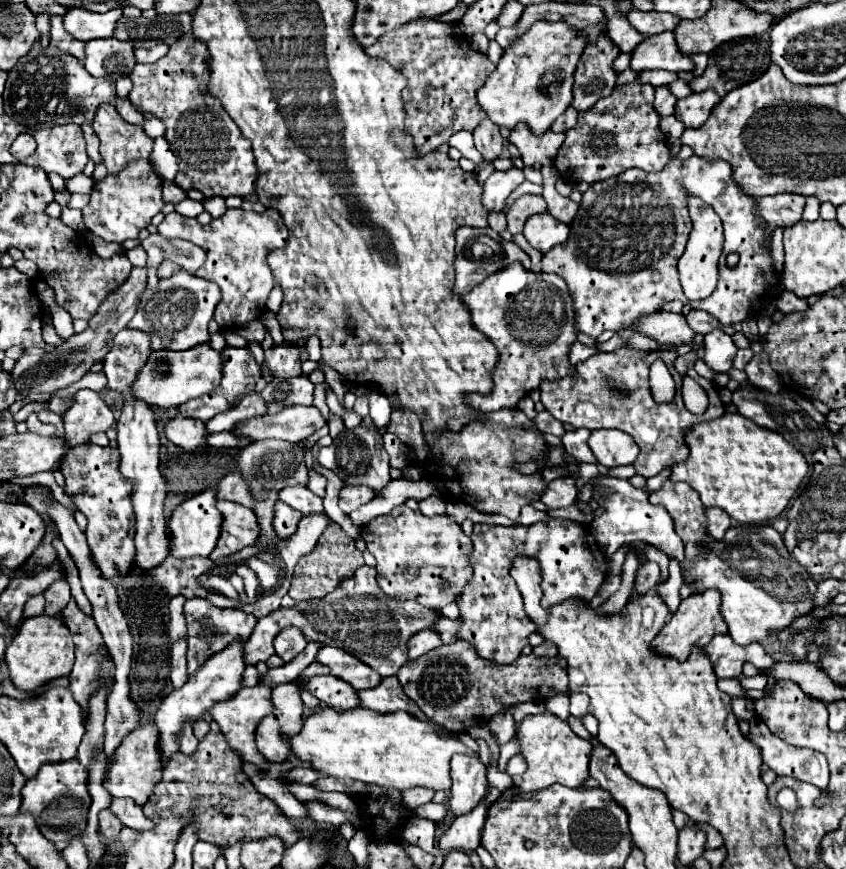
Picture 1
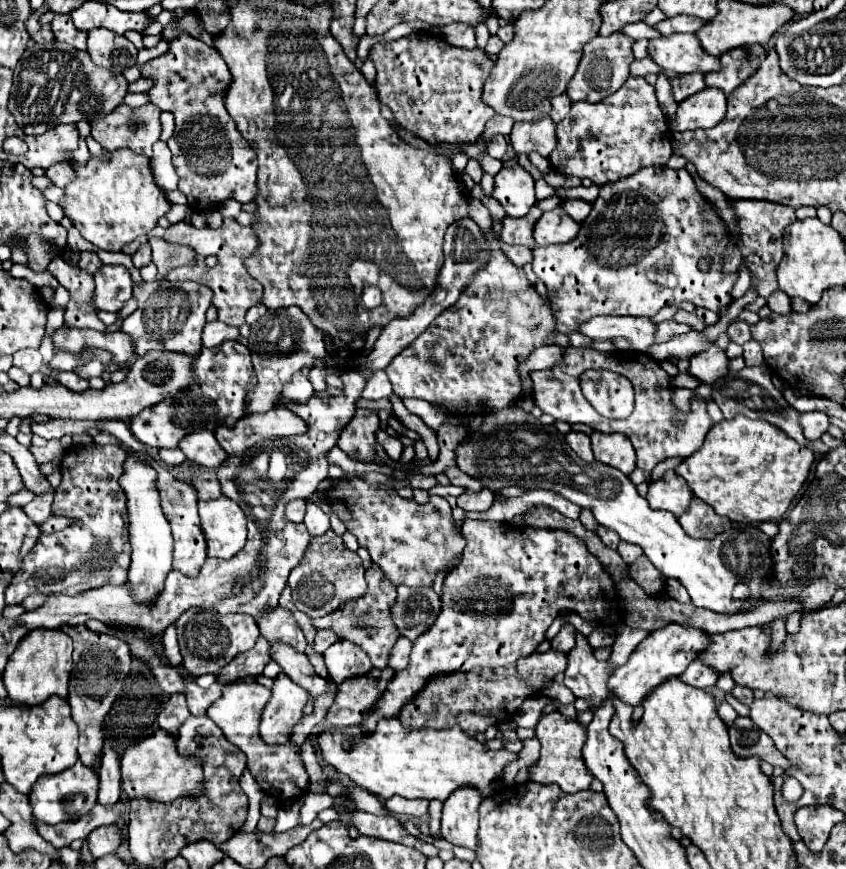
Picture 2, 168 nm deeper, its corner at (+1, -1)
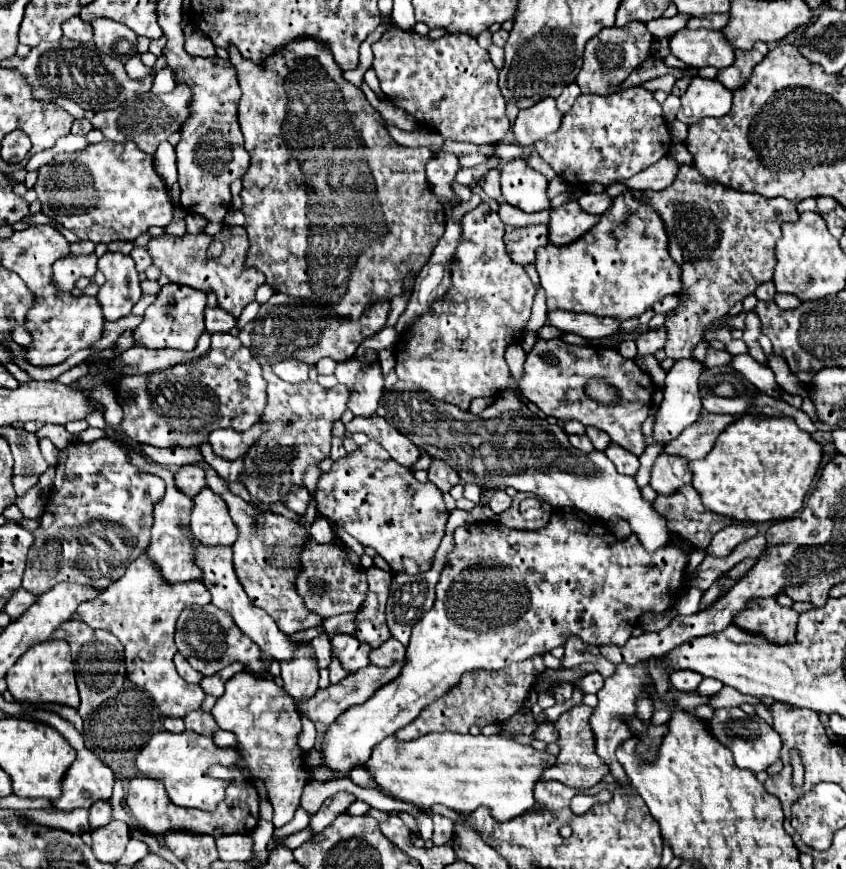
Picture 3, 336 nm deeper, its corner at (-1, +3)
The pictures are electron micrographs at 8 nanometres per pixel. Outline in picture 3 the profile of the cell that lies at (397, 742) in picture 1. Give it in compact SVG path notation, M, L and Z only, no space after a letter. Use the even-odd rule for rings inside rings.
M426 734L412 742L396 742L396 738L384 738L368 760L368 772L372 772L378 786L404 802L430 810L434 804L444 804L458 814L470 814L480 806L486 806L498 822L508 822L526 812L538 810L540 804L534 798L534 786L544 768L556 766L556 756L550 752L538 752L532 746L514 742L508 736L472 736L472 734Z

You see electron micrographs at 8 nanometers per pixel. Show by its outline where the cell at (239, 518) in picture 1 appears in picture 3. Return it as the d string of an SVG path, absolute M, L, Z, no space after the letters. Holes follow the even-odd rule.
M202 488L192 502L192 534L204 542L204 546L232 546L236 542L238 530L234 522L230 522L232 518L228 514L226 502L218 494L212 494L208 488Z

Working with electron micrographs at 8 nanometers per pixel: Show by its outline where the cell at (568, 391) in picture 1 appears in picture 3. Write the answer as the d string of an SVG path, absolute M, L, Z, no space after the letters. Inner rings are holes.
M558 338L552 340L536 340L532 350L528 352L528 358L524 362L524 374L520 378L520 390L526 400L536 404L546 416L558 418L558 420L578 420L584 426L594 426L598 430L604 430L612 436L612 442L618 446L624 446L632 454L640 456L646 448L644 436L640 432L642 422L648 418L650 408L650 376L642 372L634 360L626 360L618 354L616 348L608 346L570 346L564 344ZM542 352L554 352L558 356L558 364L550 366L546 364L538 354ZM590 378L604 378L608 384L616 388L618 402L614 404L600 404L592 400L584 388Z

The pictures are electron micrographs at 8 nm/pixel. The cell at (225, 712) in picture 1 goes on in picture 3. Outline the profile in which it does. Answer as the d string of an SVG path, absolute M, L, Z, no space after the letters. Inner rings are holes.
M238 672L226 682L226 692L216 700L212 716L222 730L236 734L236 750L246 760L252 776L260 778L270 794L270 802L274 806L272 824L282 828L294 818L302 790L310 780L304 766L304 752L298 748L302 724L292 696L288 696L274 680Z

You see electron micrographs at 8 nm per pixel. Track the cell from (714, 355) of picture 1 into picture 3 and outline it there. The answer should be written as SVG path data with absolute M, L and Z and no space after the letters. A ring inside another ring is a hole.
M692 358L686 360L678 360L672 370L666 374L664 380L664 400L658 406L658 412L654 416L654 428L652 428L652 436L654 442L658 444L668 444L670 440L674 440L684 428L692 426L692 422L696 422L696 414L700 414L702 406L700 406L700 392L698 392L698 380L702 376L704 364L696 362Z

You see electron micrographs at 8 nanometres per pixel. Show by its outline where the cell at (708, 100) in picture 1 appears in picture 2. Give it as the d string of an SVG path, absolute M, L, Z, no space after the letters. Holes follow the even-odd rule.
M704 88L682 100L678 104L678 112L674 118L672 132L684 130L698 130L698 128L712 128L716 126L726 114L726 96L722 90Z

